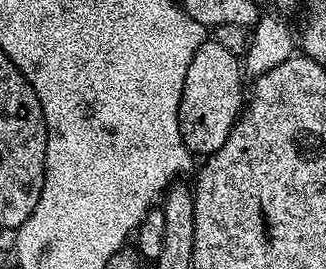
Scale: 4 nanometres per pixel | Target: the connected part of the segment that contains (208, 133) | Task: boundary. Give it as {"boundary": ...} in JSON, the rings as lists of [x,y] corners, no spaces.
{"boundary":[[[208,41],[193,53],[193,61],[189,61],[189,73],[185,73],[179,106],[181,137],[192,156],[209,156],[225,145],[245,105],[243,79],[245,72],[240,56],[229,52],[224,45]]]}

